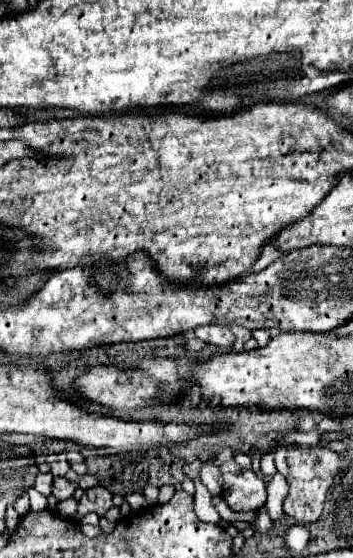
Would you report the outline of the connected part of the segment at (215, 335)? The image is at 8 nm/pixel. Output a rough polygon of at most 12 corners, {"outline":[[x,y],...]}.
{"outline":[[207,325],[194,329],[196,337],[220,347],[230,347],[230,327]]}

